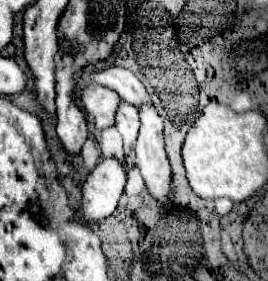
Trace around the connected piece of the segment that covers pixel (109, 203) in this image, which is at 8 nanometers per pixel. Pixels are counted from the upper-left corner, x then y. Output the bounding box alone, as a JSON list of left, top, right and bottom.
[76,158,128,224]

